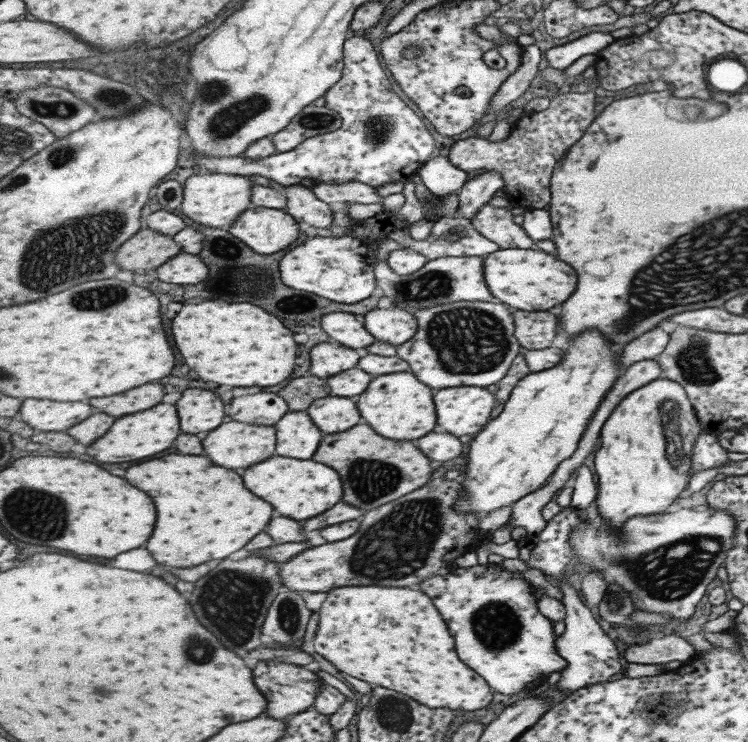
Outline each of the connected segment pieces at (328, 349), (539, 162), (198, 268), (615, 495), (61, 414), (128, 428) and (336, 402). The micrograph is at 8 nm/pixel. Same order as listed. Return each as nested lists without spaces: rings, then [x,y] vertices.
[[[317,344],[311,352],[313,356],[313,374],[319,378],[329,379],[337,376],[345,370],[351,370],[358,366],[362,354],[359,350],[347,346],[335,346],[335,344]]]
[[[593,92],[551,94],[550,98],[546,109],[522,114],[513,125],[509,138],[505,138],[503,142],[491,141],[490,137],[458,139],[450,145],[447,157],[461,170],[497,170],[505,180],[503,190],[510,205],[520,206],[525,210],[549,208],[552,201],[551,180],[555,168],[571,146],[583,138],[583,134],[598,118],[597,96]]]
[[[182,252],[169,259],[169,262],[159,267],[156,272],[159,274],[159,280],[163,280],[163,282],[199,284],[199,282],[207,280],[209,265],[199,255]]]
[[[659,378],[623,398],[603,426],[601,448],[596,451],[594,459],[600,489],[596,504],[599,515],[606,524],[615,532],[621,532],[633,516],[663,514],[663,510],[669,510],[673,502],[684,496],[694,476],[691,473],[692,457],[695,444],[698,444],[702,433],[702,423],[686,388],[675,380]]]
[[[24,400],[21,414],[33,428],[59,432],[71,428],[95,414],[95,408],[85,402],[55,402],[55,400]]]
[[[159,404],[159,408],[151,408],[147,412],[137,412],[125,418],[119,418],[115,422],[115,428],[111,428],[111,432],[107,432],[107,436],[99,438],[95,444],[91,444],[87,448],[87,454],[95,456],[99,462],[131,462],[131,460],[143,460],[143,458],[151,458],[155,454],[165,452],[167,448],[171,448],[177,440],[177,436],[181,434],[179,428],[179,414],[177,408],[173,404]]]
[[[327,396],[317,400],[311,408],[311,418],[315,420],[315,424],[319,424],[319,428],[323,428],[323,432],[327,434],[339,434],[345,432],[357,424],[361,424],[361,412],[357,408],[357,404],[349,398],[341,398],[341,396]]]

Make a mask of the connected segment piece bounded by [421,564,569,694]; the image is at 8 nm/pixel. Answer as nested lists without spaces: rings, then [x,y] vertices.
[[[477,564],[472,568],[456,567],[448,574],[435,575],[423,582],[421,588],[429,596],[435,596],[435,606],[443,612],[447,624],[451,624],[451,634],[457,640],[463,662],[471,664],[471,668],[485,676],[495,691],[501,694],[524,692],[537,680],[546,679],[553,672],[561,673],[569,666],[569,661],[558,651],[554,621],[538,609],[535,588],[521,574],[509,573],[501,565]]]

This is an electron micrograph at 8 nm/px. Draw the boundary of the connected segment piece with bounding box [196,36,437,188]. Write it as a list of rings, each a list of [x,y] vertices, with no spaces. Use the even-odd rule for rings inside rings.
[[[354,36],[346,40],[343,77],[327,92],[324,100],[325,106],[341,113],[342,129],[313,136],[301,142],[295,150],[277,152],[264,159],[199,156],[197,165],[215,173],[264,176],[283,186],[301,184],[305,178],[310,178],[315,183],[363,182],[378,188],[389,182],[404,183],[415,178],[437,148],[423,118],[419,118],[419,114],[407,106],[397,92],[393,92],[393,84],[381,66],[379,54],[367,38]]]

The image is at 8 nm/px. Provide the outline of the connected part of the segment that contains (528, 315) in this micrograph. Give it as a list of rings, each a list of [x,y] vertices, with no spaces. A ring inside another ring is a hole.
[[[511,309],[515,317],[517,339],[522,348],[541,350],[551,347],[557,338],[557,325],[560,318],[548,311],[524,311]]]

